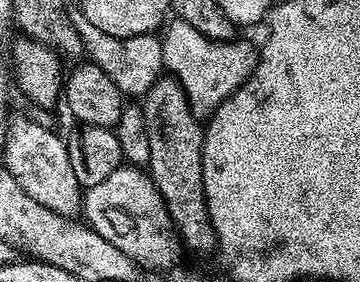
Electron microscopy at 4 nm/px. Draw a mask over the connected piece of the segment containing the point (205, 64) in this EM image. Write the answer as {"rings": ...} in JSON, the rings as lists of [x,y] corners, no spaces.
{"rings":[[[177,18],[171,19],[169,24],[160,36],[165,71],[182,85],[195,116],[209,118],[237,88],[243,88],[248,77],[254,75],[259,49],[241,38],[210,40],[200,34],[196,26]]]}

